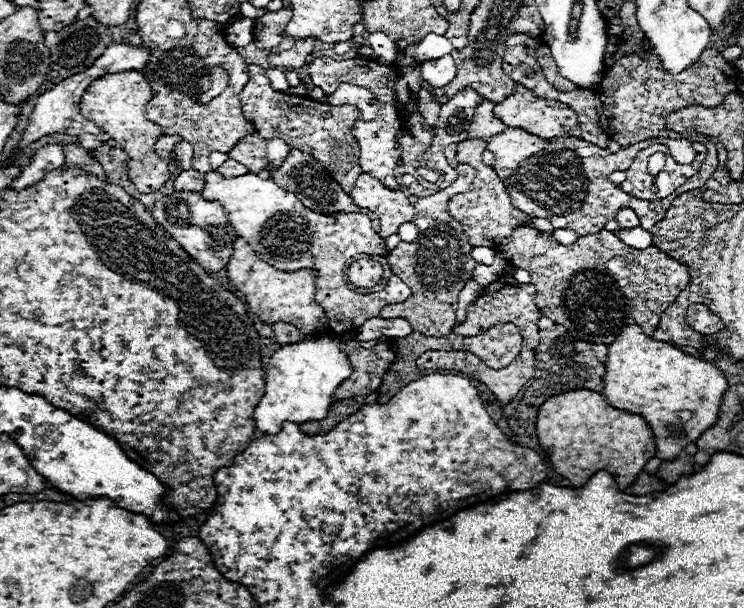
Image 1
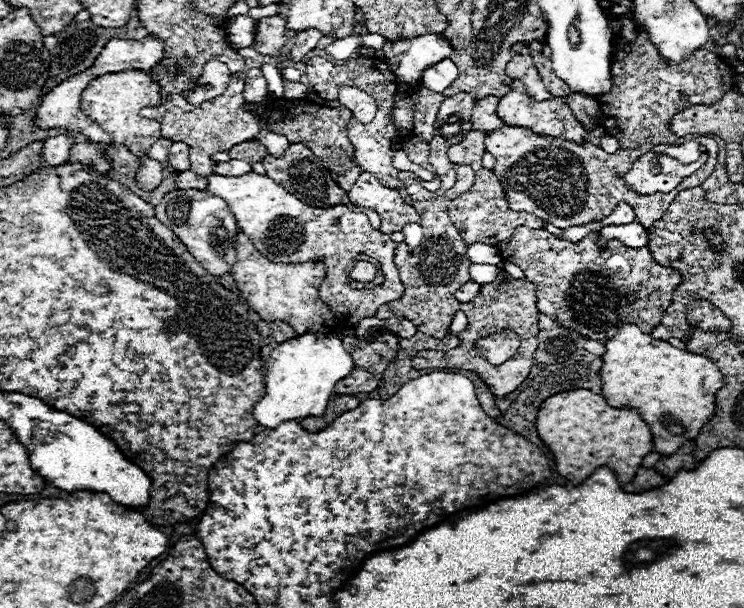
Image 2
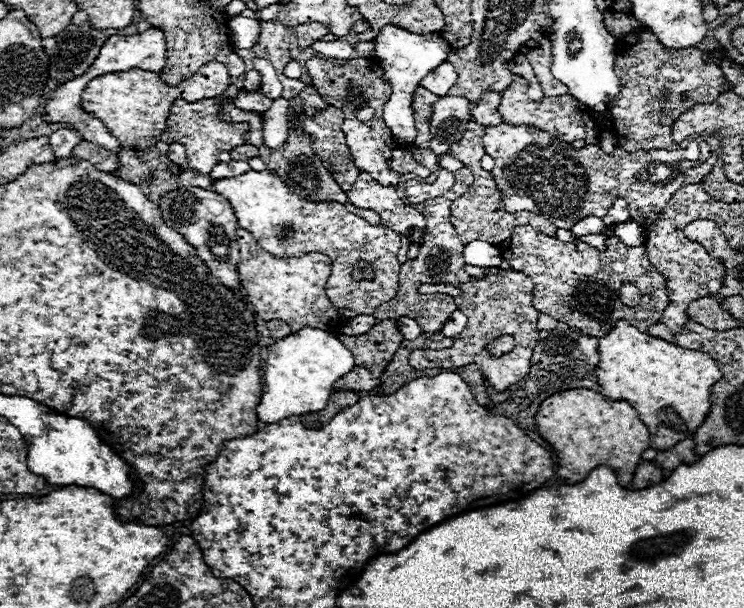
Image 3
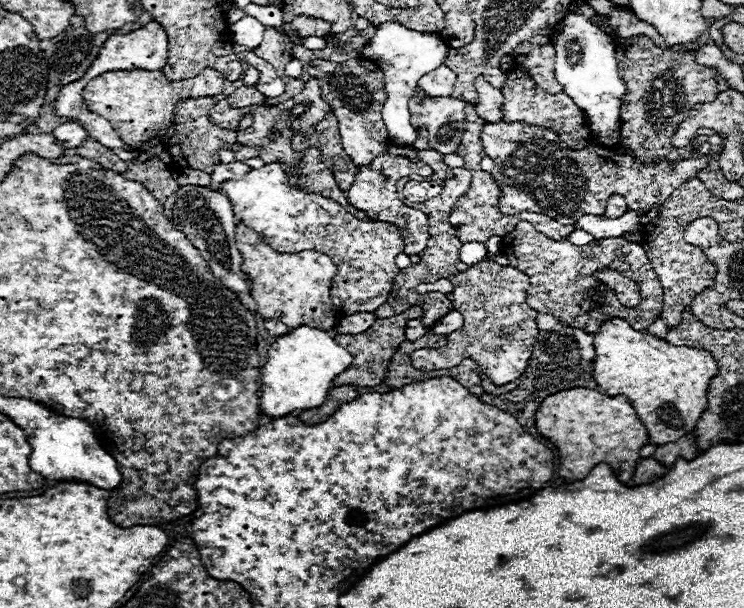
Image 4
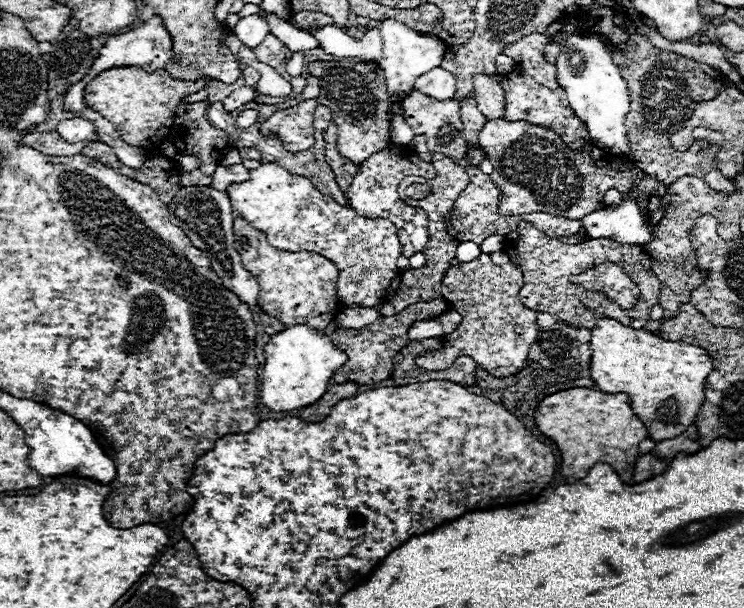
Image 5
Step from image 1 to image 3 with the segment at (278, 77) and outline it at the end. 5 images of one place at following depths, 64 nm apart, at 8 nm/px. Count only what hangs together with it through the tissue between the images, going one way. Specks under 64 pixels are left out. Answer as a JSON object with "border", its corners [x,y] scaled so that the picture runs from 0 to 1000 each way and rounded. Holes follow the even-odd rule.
{"border":[[[344,95],[341,99],[341,112],[349,115],[349,122],[352,122],[352,148],[349,151],[363,164],[376,161],[379,158],[379,138],[374,135],[368,109],[355,95]]]}

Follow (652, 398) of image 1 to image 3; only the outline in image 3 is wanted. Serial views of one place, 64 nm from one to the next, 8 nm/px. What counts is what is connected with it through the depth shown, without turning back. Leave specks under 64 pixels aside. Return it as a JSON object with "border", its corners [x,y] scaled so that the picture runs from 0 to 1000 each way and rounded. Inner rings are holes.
{"border":[[[831,526],[828,539],[804,559],[806,599],[801,605],[806,648],[817,658],[841,658],[871,701],[876,737],[901,740],[914,724],[933,717],[935,704],[952,684],[954,638],[970,622],[968,605],[949,579],[906,569],[855,543],[841,526]]]}

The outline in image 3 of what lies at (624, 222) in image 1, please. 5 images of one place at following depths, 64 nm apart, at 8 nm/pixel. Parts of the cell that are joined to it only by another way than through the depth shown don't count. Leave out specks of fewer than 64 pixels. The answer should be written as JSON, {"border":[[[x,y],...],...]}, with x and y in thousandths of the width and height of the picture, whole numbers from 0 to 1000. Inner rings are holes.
{"border":[[[831,326],[831,332],[823,336],[820,349],[817,349],[809,362],[812,362],[815,368],[833,368],[833,365],[841,365],[844,359],[847,359],[847,345],[844,345],[841,329],[833,329],[833,326]]]}

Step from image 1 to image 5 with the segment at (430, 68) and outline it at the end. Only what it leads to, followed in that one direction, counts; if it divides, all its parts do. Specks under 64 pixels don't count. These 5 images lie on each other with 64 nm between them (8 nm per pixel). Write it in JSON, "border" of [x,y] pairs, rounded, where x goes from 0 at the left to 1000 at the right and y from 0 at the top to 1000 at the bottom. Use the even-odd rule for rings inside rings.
{"border":[[[586,112],[586,115],[578,115],[575,122],[567,122],[565,128],[559,128],[556,141],[562,151],[575,155],[578,161],[599,164],[599,161],[608,161],[613,151],[613,128],[608,118],[602,118],[597,112]]]}

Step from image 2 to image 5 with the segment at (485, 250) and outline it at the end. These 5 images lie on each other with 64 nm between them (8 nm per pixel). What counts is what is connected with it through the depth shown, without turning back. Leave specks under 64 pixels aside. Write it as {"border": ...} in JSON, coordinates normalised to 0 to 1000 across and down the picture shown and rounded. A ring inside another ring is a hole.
{"border":[[[618,398],[618,431],[634,431],[648,418],[645,405],[637,398]]]}

